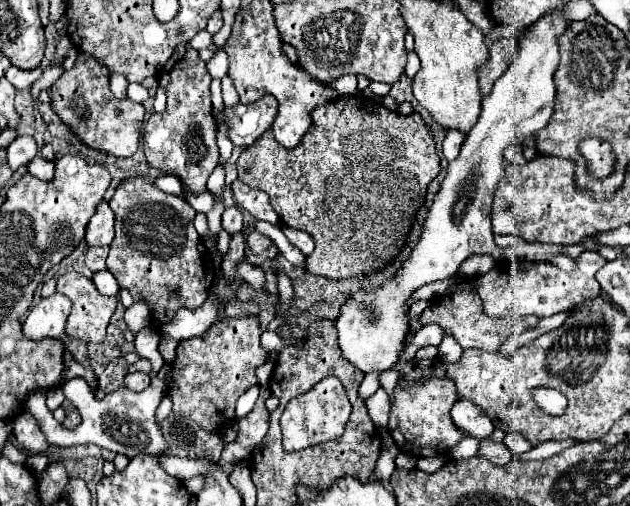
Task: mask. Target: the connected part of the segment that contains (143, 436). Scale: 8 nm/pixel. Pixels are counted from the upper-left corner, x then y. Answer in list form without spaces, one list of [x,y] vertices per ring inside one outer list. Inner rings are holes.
[[[142,328],[134,338],[134,346],[136,346],[138,356],[148,358],[152,364],[150,386],[146,390],[142,390],[140,394],[126,390],[126,388],[118,388],[112,394],[104,396],[102,400],[96,400],[94,394],[90,392],[90,388],[84,386],[82,380],[70,380],[66,384],[66,398],[70,398],[70,402],[76,406],[76,410],[82,416],[82,422],[72,430],[64,430],[62,424],[58,424],[54,420],[52,412],[46,408],[46,402],[44,402],[46,396],[42,392],[34,392],[34,396],[30,396],[30,400],[26,400],[26,412],[30,412],[38,420],[44,436],[48,438],[48,444],[50,446],[98,444],[100,448],[112,450],[116,454],[124,454],[128,458],[134,458],[138,454],[148,454],[148,456],[160,458],[162,454],[166,454],[168,444],[166,444],[166,438],[162,436],[160,424],[156,422],[156,416],[154,416],[156,404],[160,404],[160,398],[166,394],[166,384],[158,378],[158,372],[164,366],[164,360],[158,352],[158,342],[160,342],[160,336],[150,328]]]

